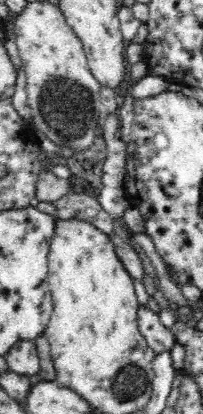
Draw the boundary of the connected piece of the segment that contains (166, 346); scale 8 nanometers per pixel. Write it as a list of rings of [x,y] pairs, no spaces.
[[[140,305],[138,308],[138,327],[146,343],[156,355],[170,351],[176,343],[175,335],[170,331],[170,327],[159,321],[159,315],[146,305]]]

